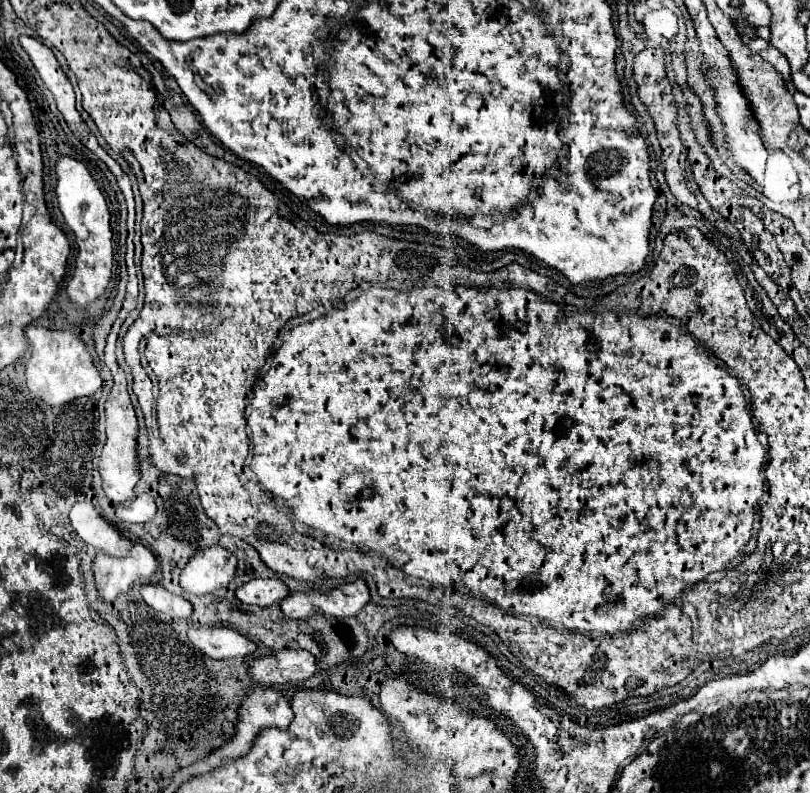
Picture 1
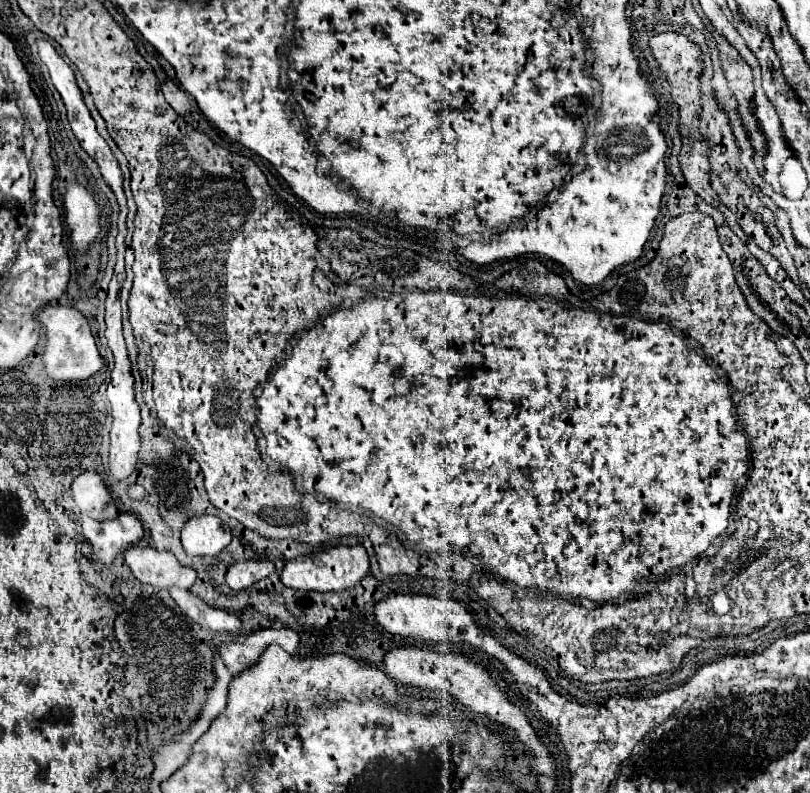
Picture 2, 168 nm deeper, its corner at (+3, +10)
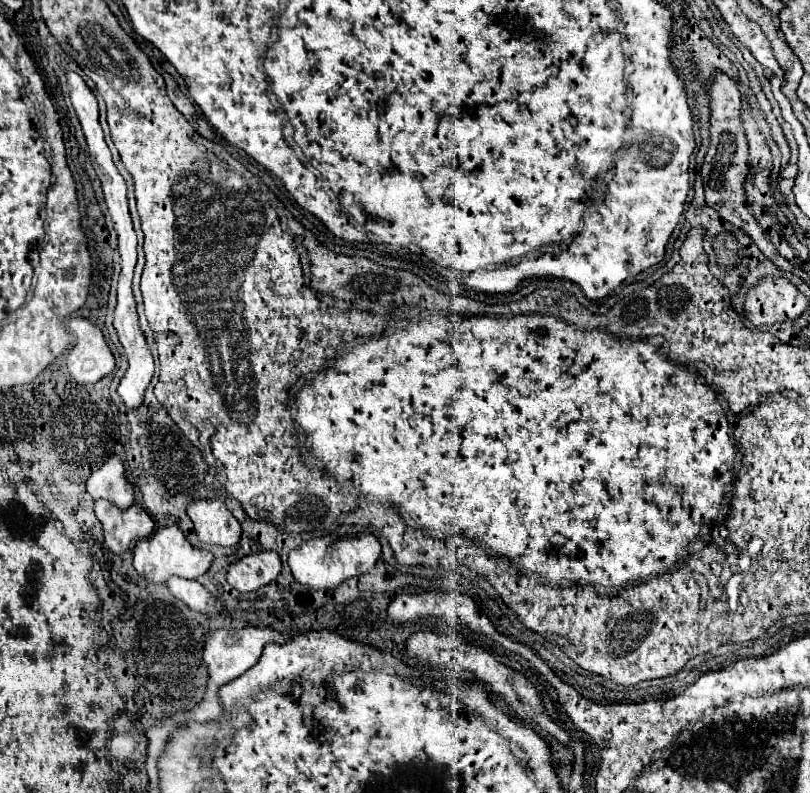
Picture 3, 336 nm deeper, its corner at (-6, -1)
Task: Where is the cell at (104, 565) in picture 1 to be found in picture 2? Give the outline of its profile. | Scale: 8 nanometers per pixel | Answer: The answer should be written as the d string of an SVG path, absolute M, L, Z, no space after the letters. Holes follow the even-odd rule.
M119 515L113 521L93 521L83 519L83 533L93 545L95 561L109 567L117 553L139 545L143 539L143 527L135 515Z

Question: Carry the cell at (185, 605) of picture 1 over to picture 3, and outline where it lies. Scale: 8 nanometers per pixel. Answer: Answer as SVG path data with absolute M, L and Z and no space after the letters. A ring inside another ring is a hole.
M164 526L158 528L152 536L138 540L136 548L134 548L134 568L140 576L144 576L150 582L156 584L164 584L172 574L194 580L200 574L204 574L212 564L212 554L200 548L194 548L188 538L182 534L182 530L178 526Z

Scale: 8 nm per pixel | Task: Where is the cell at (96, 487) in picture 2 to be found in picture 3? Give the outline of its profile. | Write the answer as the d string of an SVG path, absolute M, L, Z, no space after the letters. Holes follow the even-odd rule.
M112 454L86 482L86 488L94 500L110 500L120 508L128 508L134 502L134 486L126 478L124 464L118 454Z

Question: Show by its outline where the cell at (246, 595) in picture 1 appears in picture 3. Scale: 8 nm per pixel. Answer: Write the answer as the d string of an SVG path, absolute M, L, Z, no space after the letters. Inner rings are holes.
M264 550L248 554L238 562L234 562L228 568L226 580L232 588L240 592L252 592L272 582L280 574L280 570L282 570L280 556L274 550Z

